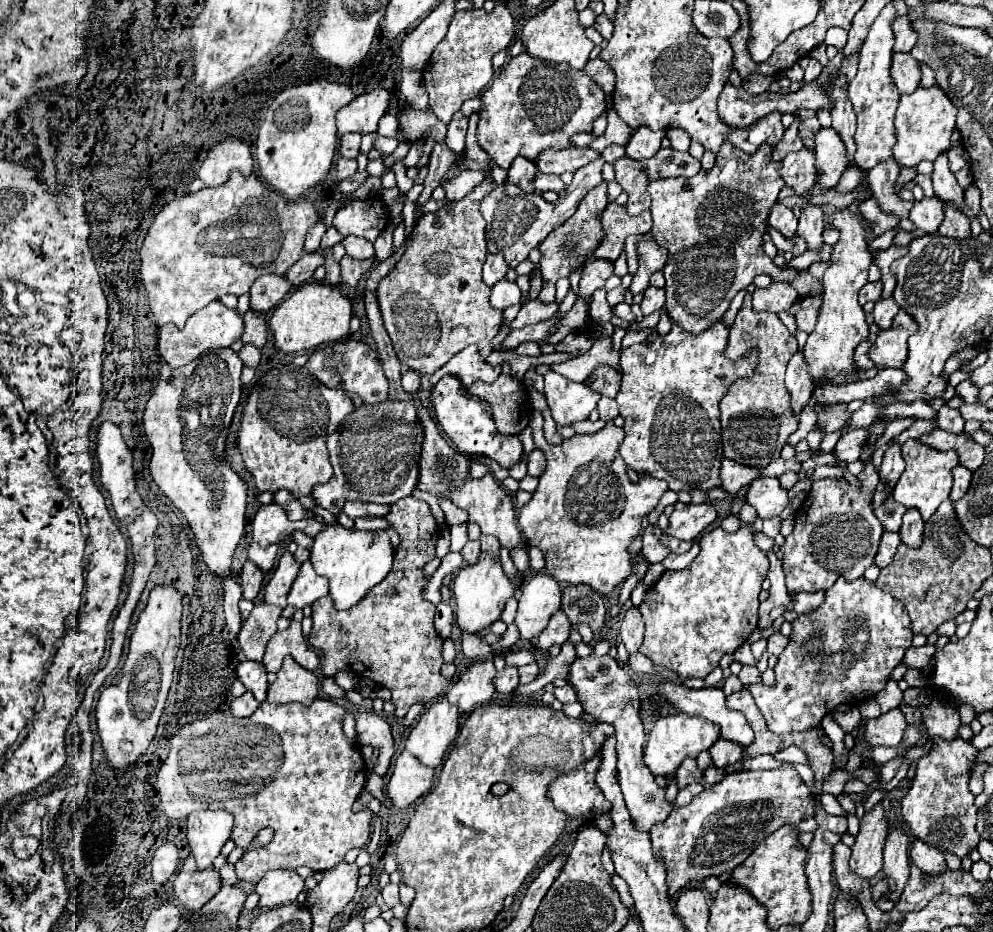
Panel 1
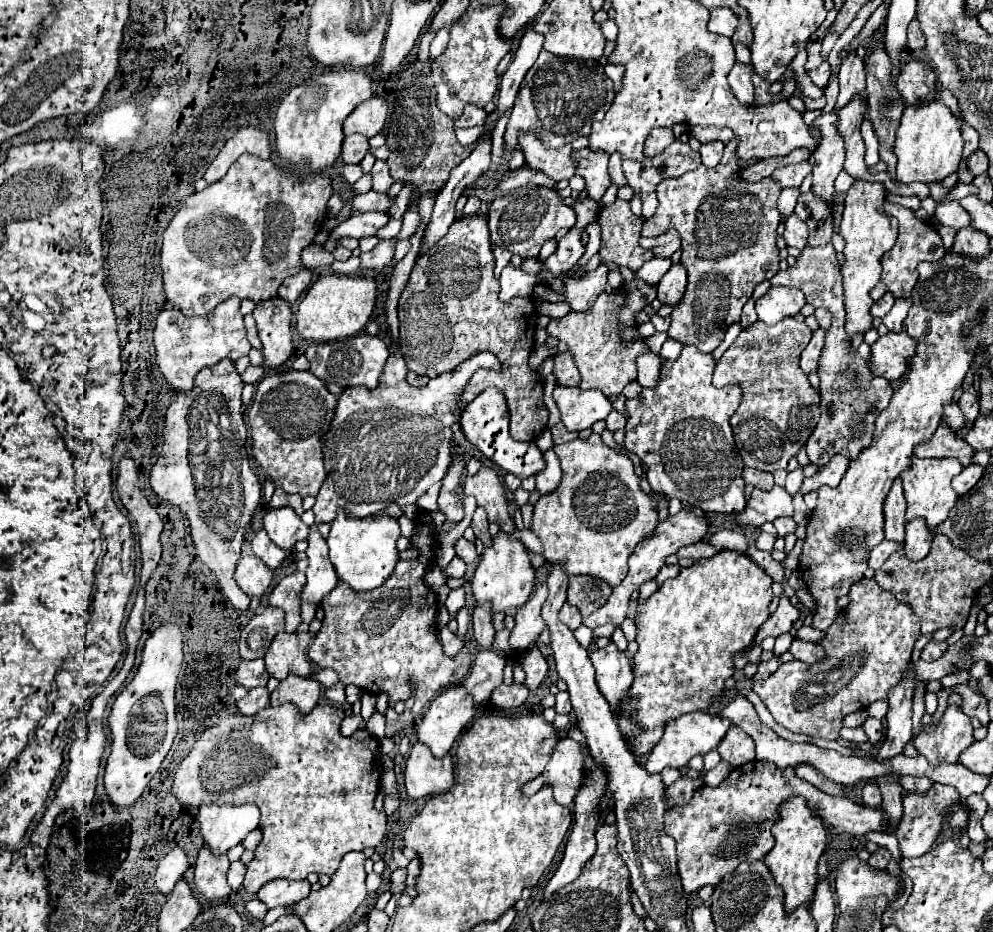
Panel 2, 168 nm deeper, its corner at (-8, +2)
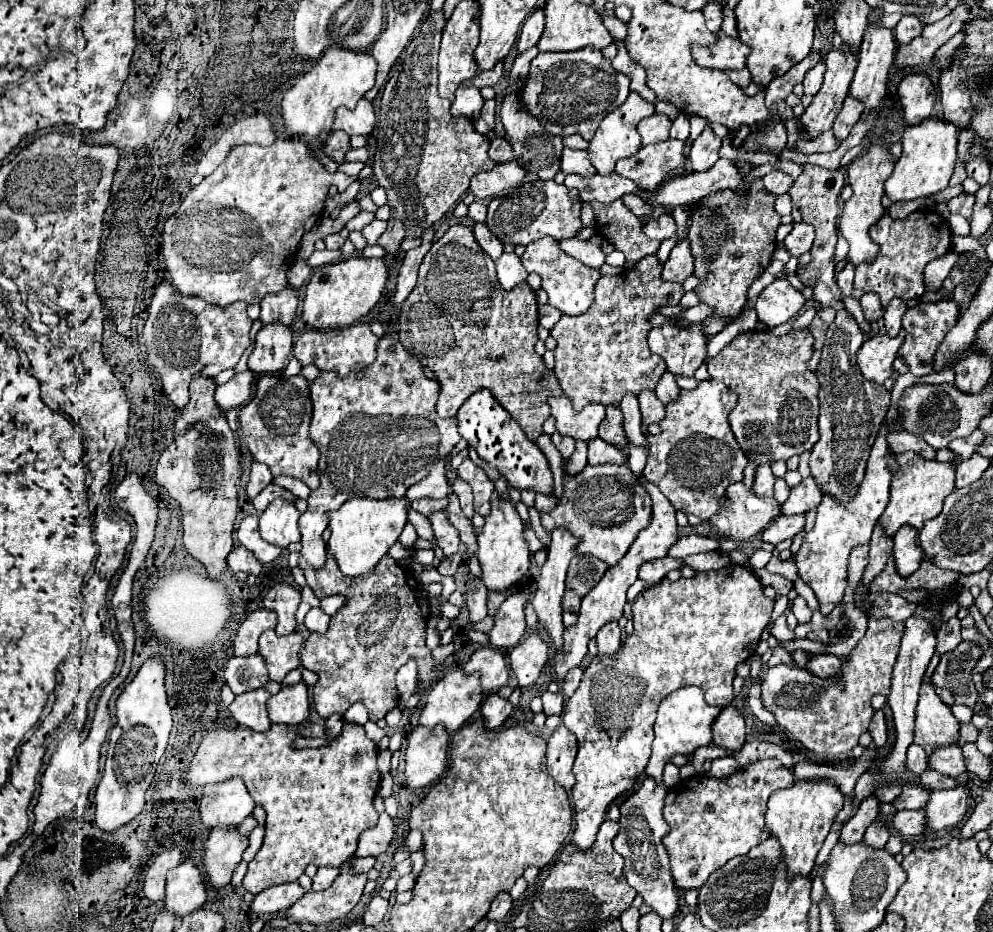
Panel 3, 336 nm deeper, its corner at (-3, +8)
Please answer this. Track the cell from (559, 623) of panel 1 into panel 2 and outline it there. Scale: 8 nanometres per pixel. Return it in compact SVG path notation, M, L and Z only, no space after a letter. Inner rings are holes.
M565 602L563 608L561 608L561 612L559 612L559 620L563 624L567 624L571 630L575 630L575 628L581 626L581 612L577 608L573 608L571 604Z

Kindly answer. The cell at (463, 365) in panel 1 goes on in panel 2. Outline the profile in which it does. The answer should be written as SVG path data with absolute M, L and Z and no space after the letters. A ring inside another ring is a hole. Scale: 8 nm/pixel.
M479 352L465 360L457 370L441 374L433 380L429 380L423 388L413 388L407 384L407 366L403 362L401 354L391 354L385 362L379 386L375 390L367 390L363 386L345 388L337 398L337 414L333 414L333 422L329 432L321 438L323 442L323 456L325 456L325 472L327 478L317 494L317 502L313 506L315 512L315 524L309 530L309 548L307 548L307 584L301 594L301 600L319 604L323 596L327 596L337 586L337 572L329 560L327 542L321 538L317 526L323 522L333 522L337 510L345 510L353 516L371 516L373 512L385 510L389 504L415 504L419 496L423 496L435 482L441 482L451 458L453 458L453 428L459 422L457 412L457 394L467 386L469 378L481 370L499 370L499 360L491 352Z

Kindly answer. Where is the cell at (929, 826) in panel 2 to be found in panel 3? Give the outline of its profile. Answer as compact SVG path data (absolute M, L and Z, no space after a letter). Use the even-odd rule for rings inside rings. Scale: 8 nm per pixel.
M962 786L950 790L930 790L930 798L922 808L926 834L958 824L966 814L966 800L968 794Z

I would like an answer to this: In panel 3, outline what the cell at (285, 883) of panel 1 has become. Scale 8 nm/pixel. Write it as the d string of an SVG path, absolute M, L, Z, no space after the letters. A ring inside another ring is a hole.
M298 882L274 884L274 886L268 886L254 896L252 910L260 916L262 914L272 914L272 912L278 912L278 910L284 910L284 908L292 906L302 894L304 894L304 890Z

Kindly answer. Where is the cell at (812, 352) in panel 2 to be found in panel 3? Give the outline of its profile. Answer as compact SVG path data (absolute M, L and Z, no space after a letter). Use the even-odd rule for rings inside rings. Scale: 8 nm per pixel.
M816 316L816 318L812 320L812 324L808 326L810 334L814 336L814 350L820 350L820 348L822 348L824 338L826 338L826 328L828 328L828 324L824 324L818 316Z

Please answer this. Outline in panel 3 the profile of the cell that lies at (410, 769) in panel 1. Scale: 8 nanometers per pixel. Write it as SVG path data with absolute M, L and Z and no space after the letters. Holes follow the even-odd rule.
M416 726L408 736L406 748L406 784L410 788L424 788L440 780L448 764L448 732L444 726L424 728Z

